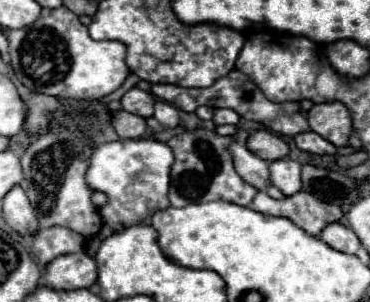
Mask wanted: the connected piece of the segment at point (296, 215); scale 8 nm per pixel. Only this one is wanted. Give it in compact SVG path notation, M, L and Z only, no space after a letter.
M258 192L250 208L268 216L288 218L312 236L318 236L326 224L342 218L342 210L336 204L328 204L308 192L298 192L286 200L274 200L266 192Z

